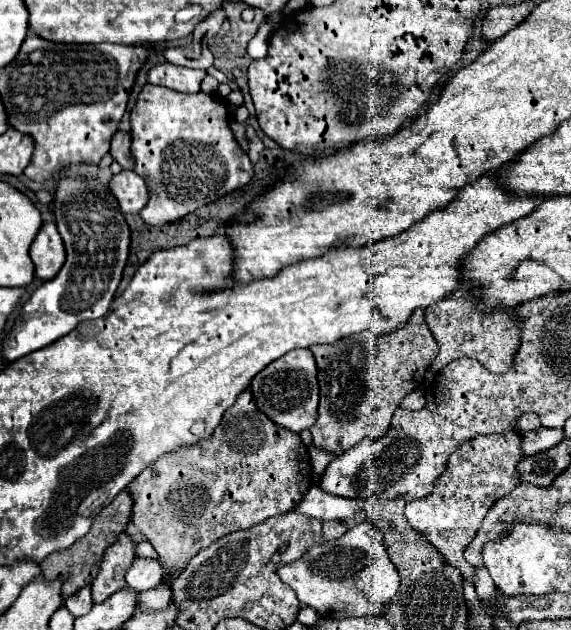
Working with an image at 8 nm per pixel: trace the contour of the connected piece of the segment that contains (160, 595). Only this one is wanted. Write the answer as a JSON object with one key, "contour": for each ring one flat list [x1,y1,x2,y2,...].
{"contour":[[160,582,158,588,140,594,138,606,142,610,158,610,158,608,164,608,170,602,170,596,172,596,172,592,170,592,168,582]]}

